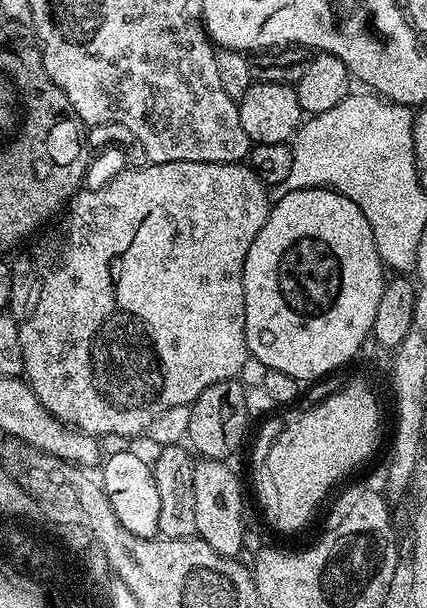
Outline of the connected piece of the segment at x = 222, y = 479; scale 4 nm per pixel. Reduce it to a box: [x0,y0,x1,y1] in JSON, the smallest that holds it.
[192,458,248,557]

